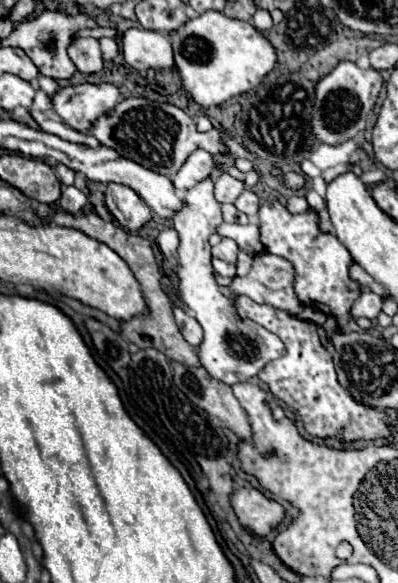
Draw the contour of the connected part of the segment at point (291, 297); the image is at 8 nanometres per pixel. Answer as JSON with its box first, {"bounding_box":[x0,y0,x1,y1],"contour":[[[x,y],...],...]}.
{"bounding_box":[229,254,303,316],"contour":[[[261,254],[253,260],[251,272],[247,276],[235,276],[229,288],[259,304],[271,304],[295,316],[303,310],[303,304],[299,304],[293,292],[293,266],[279,256]]]}

